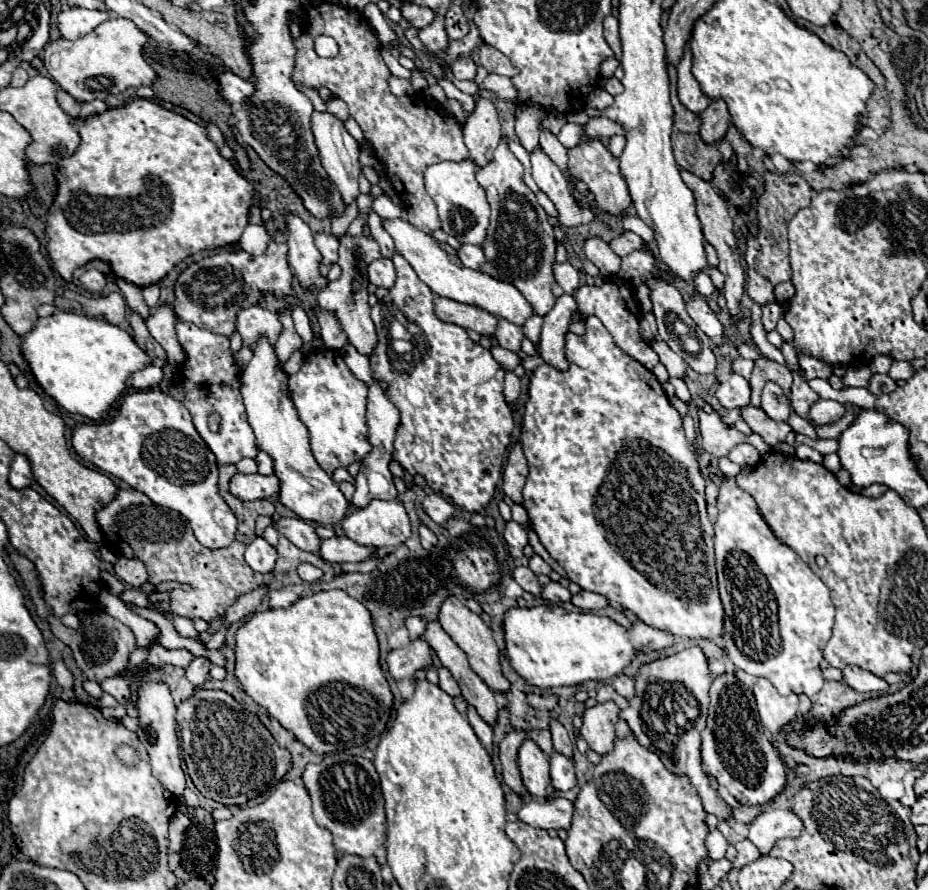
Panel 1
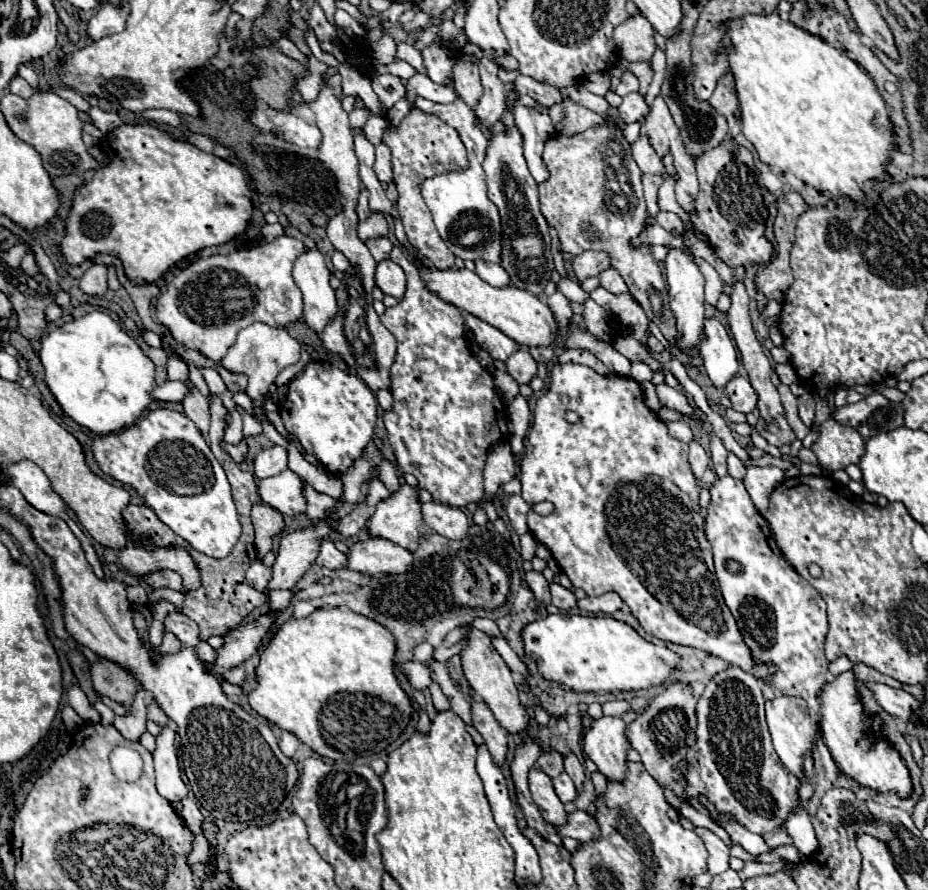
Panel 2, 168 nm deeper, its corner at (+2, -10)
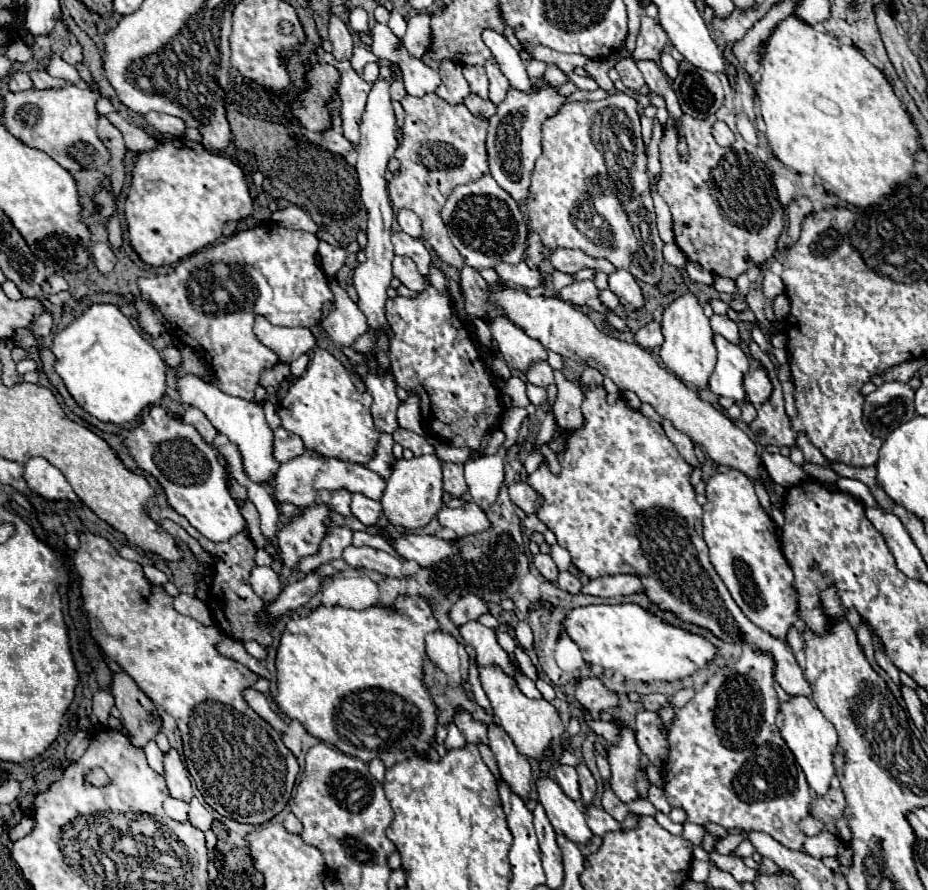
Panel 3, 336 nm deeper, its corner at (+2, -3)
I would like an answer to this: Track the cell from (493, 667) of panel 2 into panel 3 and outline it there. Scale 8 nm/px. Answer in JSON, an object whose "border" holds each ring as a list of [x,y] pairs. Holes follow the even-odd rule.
{"border":[[[482,667],[480,669],[480,681],[482,687],[494,707],[494,717],[498,725],[510,735],[514,745],[518,747],[518,753],[528,759],[538,759],[544,749],[550,745],[552,739],[558,739],[564,733],[562,719],[558,711],[544,699],[530,699],[526,697],[514,679],[510,679],[506,673],[502,673],[498,667]]]}

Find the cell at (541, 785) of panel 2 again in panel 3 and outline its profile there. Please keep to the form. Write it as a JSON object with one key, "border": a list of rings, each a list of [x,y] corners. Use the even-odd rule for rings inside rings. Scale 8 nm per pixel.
{"border":[[[540,777],[536,787],[540,803],[544,805],[554,831],[564,833],[576,845],[588,845],[592,839],[592,831],[586,825],[584,811],[580,811],[576,803],[564,795],[554,779]]]}

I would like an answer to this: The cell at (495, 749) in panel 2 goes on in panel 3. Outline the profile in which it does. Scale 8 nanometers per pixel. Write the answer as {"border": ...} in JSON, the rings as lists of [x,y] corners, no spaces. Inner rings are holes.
{"border":[[[488,725],[488,739],[488,745],[500,765],[502,779],[508,783],[510,791],[514,791],[520,799],[528,801],[532,785],[532,769],[528,759],[516,751],[516,745],[502,727]]]}

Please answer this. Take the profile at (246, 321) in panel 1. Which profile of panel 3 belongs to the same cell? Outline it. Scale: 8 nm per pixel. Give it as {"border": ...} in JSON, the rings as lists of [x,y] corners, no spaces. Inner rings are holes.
{"border":[[[258,317],[254,323],[254,333],[258,339],[278,353],[282,363],[292,363],[302,353],[308,353],[316,347],[316,339],[306,327],[274,327],[264,317]]]}

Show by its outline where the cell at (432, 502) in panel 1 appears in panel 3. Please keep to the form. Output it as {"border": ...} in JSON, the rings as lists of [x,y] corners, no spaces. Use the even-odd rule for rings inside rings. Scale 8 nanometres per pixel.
{"border":[[[474,501],[462,505],[458,509],[444,507],[438,513],[438,521],[440,521],[442,527],[452,529],[458,537],[476,535],[476,533],[490,529],[490,519],[486,517],[486,513]]]}

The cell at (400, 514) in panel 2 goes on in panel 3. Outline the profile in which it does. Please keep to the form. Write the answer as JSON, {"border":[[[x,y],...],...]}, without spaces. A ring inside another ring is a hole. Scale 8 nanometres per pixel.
{"border":[[[420,455],[412,459],[398,459],[394,463],[392,475],[382,497],[382,507],[384,515],[392,525],[402,525],[404,529],[418,529],[428,525],[444,507],[442,497],[442,461],[436,455]]]}

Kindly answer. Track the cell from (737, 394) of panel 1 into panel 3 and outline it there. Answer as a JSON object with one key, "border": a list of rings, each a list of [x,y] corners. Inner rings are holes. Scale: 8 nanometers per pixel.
{"border":[[[750,369],[748,375],[744,377],[744,389],[746,397],[752,405],[762,405],[770,399],[772,393],[772,381],[768,377],[766,369]]]}

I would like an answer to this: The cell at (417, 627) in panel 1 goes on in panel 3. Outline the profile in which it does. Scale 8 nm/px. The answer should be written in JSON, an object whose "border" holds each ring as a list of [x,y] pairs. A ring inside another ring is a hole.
{"border":[[[462,709],[456,711],[456,725],[464,733],[468,743],[474,743],[474,745],[480,745],[480,743],[486,745],[488,743],[486,725],[480,723],[480,721],[474,721],[468,711],[462,711]]]}

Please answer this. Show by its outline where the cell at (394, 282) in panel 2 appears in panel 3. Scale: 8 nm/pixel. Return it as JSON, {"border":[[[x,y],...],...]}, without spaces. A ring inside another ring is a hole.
{"border":[[[396,257],[394,259],[394,275],[414,291],[424,291],[426,283],[430,283],[428,275],[418,275],[418,267],[414,267],[414,261],[408,257]]]}

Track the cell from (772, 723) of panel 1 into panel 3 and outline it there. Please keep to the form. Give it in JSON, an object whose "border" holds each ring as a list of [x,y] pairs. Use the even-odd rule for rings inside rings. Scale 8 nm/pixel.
{"border":[[[790,697],[790,701],[782,703],[782,707],[780,707],[778,727],[780,727],[784,741],[788,743],[790,751],[794,753],[798,765],[802,767],[810,789],[818,797],[826,795],[826,791],[830,789],[832,777],[834,777],[834,761],[832,759],[834,759],[834,753],[838,747],[838,735],[836,735],[832,723],[818,711],[818,707],[814,707],[810,703],[810,699]]]}

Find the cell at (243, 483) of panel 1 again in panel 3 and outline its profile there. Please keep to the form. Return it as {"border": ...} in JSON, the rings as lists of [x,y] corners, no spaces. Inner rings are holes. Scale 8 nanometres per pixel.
{"border":[[[304,453],[300,457],[294,457],[294,459],[282,463],[274,481],[272,481],[274,497],[278,501],[294,503],[298,507],[308,507],[314,501],[318,501],[320,489],[340,489],[340,487],[348,489],[350,493],[362,493],[374,501],[380,501],[384,487],[386,487],[386,479],[360,463],[340,461],[340,459],[332,459],[332,457],[330,459],[328,457],[312,457],[312,455]]]}

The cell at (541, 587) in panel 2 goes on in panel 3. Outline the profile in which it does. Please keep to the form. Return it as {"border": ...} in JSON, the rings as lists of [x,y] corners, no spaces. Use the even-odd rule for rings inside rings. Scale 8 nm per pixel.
{"border":[[[546,553],[534,555],[534,565],[538,567],[538,571],[540,571],[550,583],[556,583],[558,573],[556,573],[556,565],[554,565],[554,561],[552,561],[550,555],[546,555]]]}

